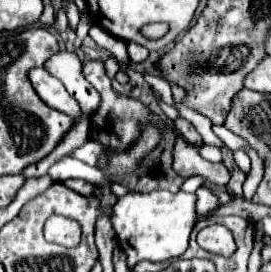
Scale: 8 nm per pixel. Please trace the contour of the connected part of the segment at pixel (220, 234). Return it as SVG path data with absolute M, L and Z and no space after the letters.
M219 224L200 230L197 235L197 242L204 250L220 254L220 256L232 256L236 250L236 244L234 244L230 230Z

